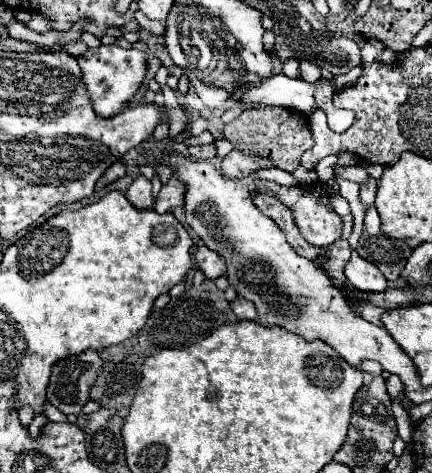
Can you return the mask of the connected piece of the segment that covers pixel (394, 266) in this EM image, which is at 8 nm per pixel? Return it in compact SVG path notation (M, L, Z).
M371 207L365 213L365 227L357 251L363 259L369 259L373 265L377 265L389 281L395 281L401 275L407 259L411 257L411 249L407 247L407 243L383 235L379 227L379 215L375 207Z

